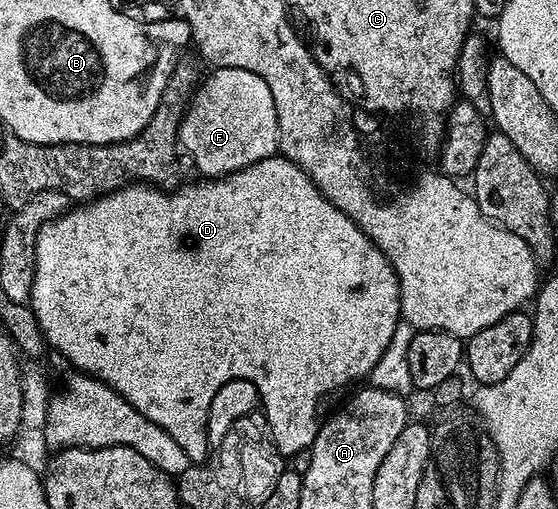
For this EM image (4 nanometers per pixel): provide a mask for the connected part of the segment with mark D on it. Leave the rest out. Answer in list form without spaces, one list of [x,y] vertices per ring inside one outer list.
[[[282,154],[270,155],[265,161],[257,161],[231,175],[207,177],[199,182],[203,183],[179,187],[172,195],[158,191],[155,185],[129,183],[110,195],[72,206],[63,215],[46,223],[37,233],[35,242],[35,276],[29,300],[40,333],[46,346],[56,347],[72,363],[70,366],[74,370],[108,383],[117,394],[125,397],[125,401],[129,401],[129,405],[133,405],[133,409],[137,409],[137,413],[165,429],[169,437],[185,449],[192,464],[200,464],[205,459],[205,416],[211,403],[216,402],[217,384],[227,379],[257,381],[269,439],[282,456],[306,452],[333,408],[348,394],[347,387],[354,388],[355,379],[366,380],[381,353],[385,353],[389,346],[393,329],[397,329],[401,322],[397,273],[374,241],[341,209],[334,207],[303,170],[293,165],[293,161],[284,159]]]

